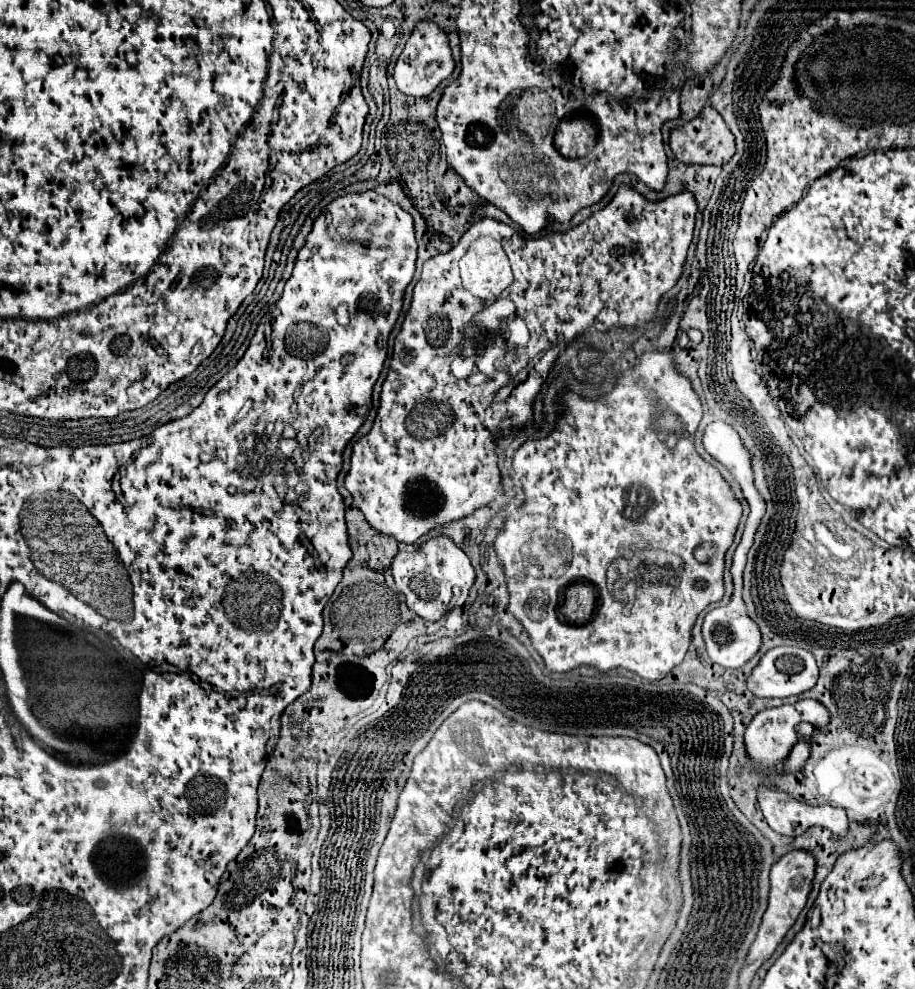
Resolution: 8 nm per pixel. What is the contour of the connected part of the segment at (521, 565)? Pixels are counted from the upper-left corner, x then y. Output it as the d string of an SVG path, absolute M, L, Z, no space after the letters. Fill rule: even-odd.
M644 353L640 363L630 371L630 373L622 373L616 387L606 393L604 397L596 399L596 401L588 401L584 397L578 397L574 393L566 393L562 397L564 405L566 405L566 415L564 419L558 423L558 429L554 429L546 439L540 439L540 441L526 441L514 455L512 463L514 463L514 471L518 473L522 485L524 485L524 493L526 493L526 503L508 515L506 519L506 525L504 529L500 531L500 535L496 537L494 541L494 549L498 553L498 559L500 563L504 565L504 573L508 577L508 589L510 589L510 611L512 615L524 625L524 629L528 631L530 639L532 639L532 645L536 647L536 651L544 657L546 661L546 667L554 673L564 673L564 671L570 671L570 669L576 669L580 665L594 665L598 667L600 671L610 671L614 667L624 667L624 669L630 669L634 673L638 673L642 679L648 679L648 681L656 681L656 679L664 679L676 665L680 665L680 661L684 659L686 651L688 651L688 645L690 645L690 637L692 637L692 625L698 617L698 613L702 609L706 609L710 603L714 601L720 601L722 595L724 595L724 583L722 583L722 571L724 571L724 553L726 549L732 545L734 541L734 531L738 527L738 521L740 521L740 515L742 515L742 505L734 499L734 493L730 489L730 485L722 479L722 475L718 473L716 467L712 467L710 463L706 463L694 449L694 431L702 419L702 407L700 407L700 399L698 395L692 391L690 387L690 381L680 375L676 371L676 367L672 365L674 359L670 353ZM638 541L648 541L652 549L644 551L644 553L636 553L632 559L638 561L638 567L636 567L636 573L640 573L636 577L636 599L622 607L622 603L618 607L610 607L610 601L608 599L602 599L600 603L600 611L596 615L598 623L600 625L570 625L566 621L562 621L560 617L560 603L558 603L558 593L562 587L566 587L568 583L572 581L588 581L594 585L594 581L598 581L598 585L602 585L602 581L608 581L608 567L612 565L612 561L618 557L618 551L626 545L634 545ZM652 551L662 551L666 557L678 557L682 563L678 567L674 567L670 561L666 561L666 565L656 565L656 561L650 561L650 555ZM544 597L546 597L546 617L544 617L544 609L540 607L540 599L544 603Z

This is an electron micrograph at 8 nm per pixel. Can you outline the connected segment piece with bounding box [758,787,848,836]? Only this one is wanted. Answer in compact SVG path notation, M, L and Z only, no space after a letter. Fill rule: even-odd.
M764 787L758 791L758 803L768 825L780 835L800 835L812 825L828 827L832 833L844 836L848 829L846 811L830 805L802 805L790 795Z

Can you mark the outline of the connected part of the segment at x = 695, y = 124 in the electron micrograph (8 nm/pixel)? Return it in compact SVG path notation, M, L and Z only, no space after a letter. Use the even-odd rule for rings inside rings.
M706 103L698 117L694 117L692 121L684 123L682 127L678 127L670 133L670 149L678 161L688 163L688 165L690 163L724 165L734 155L736 145L734 145L734 135L730 133L722 115L710 103Z

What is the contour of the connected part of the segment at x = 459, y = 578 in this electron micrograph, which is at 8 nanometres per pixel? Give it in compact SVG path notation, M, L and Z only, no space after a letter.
M436 537L414 553L400 551L392 561L392 577L396 587L404 593L410 611L426 621L438 621L446 611L464 605L468 591L474 585L476 571L468 555L452 539Z

